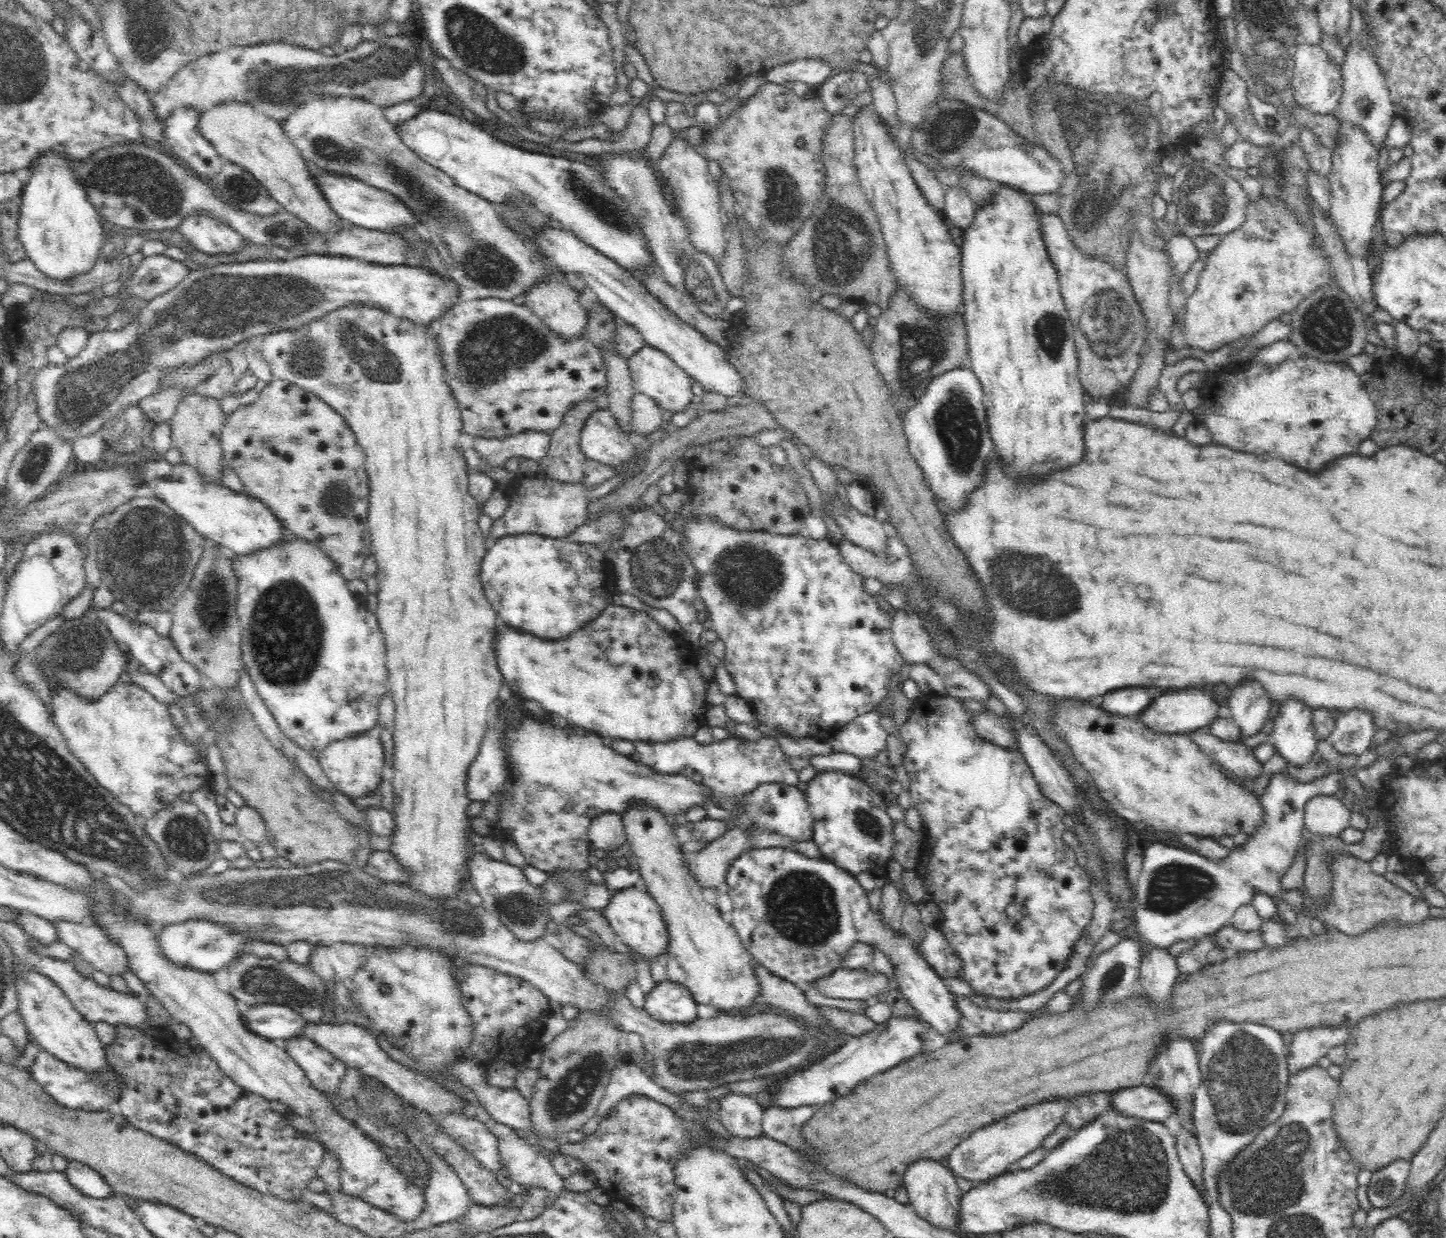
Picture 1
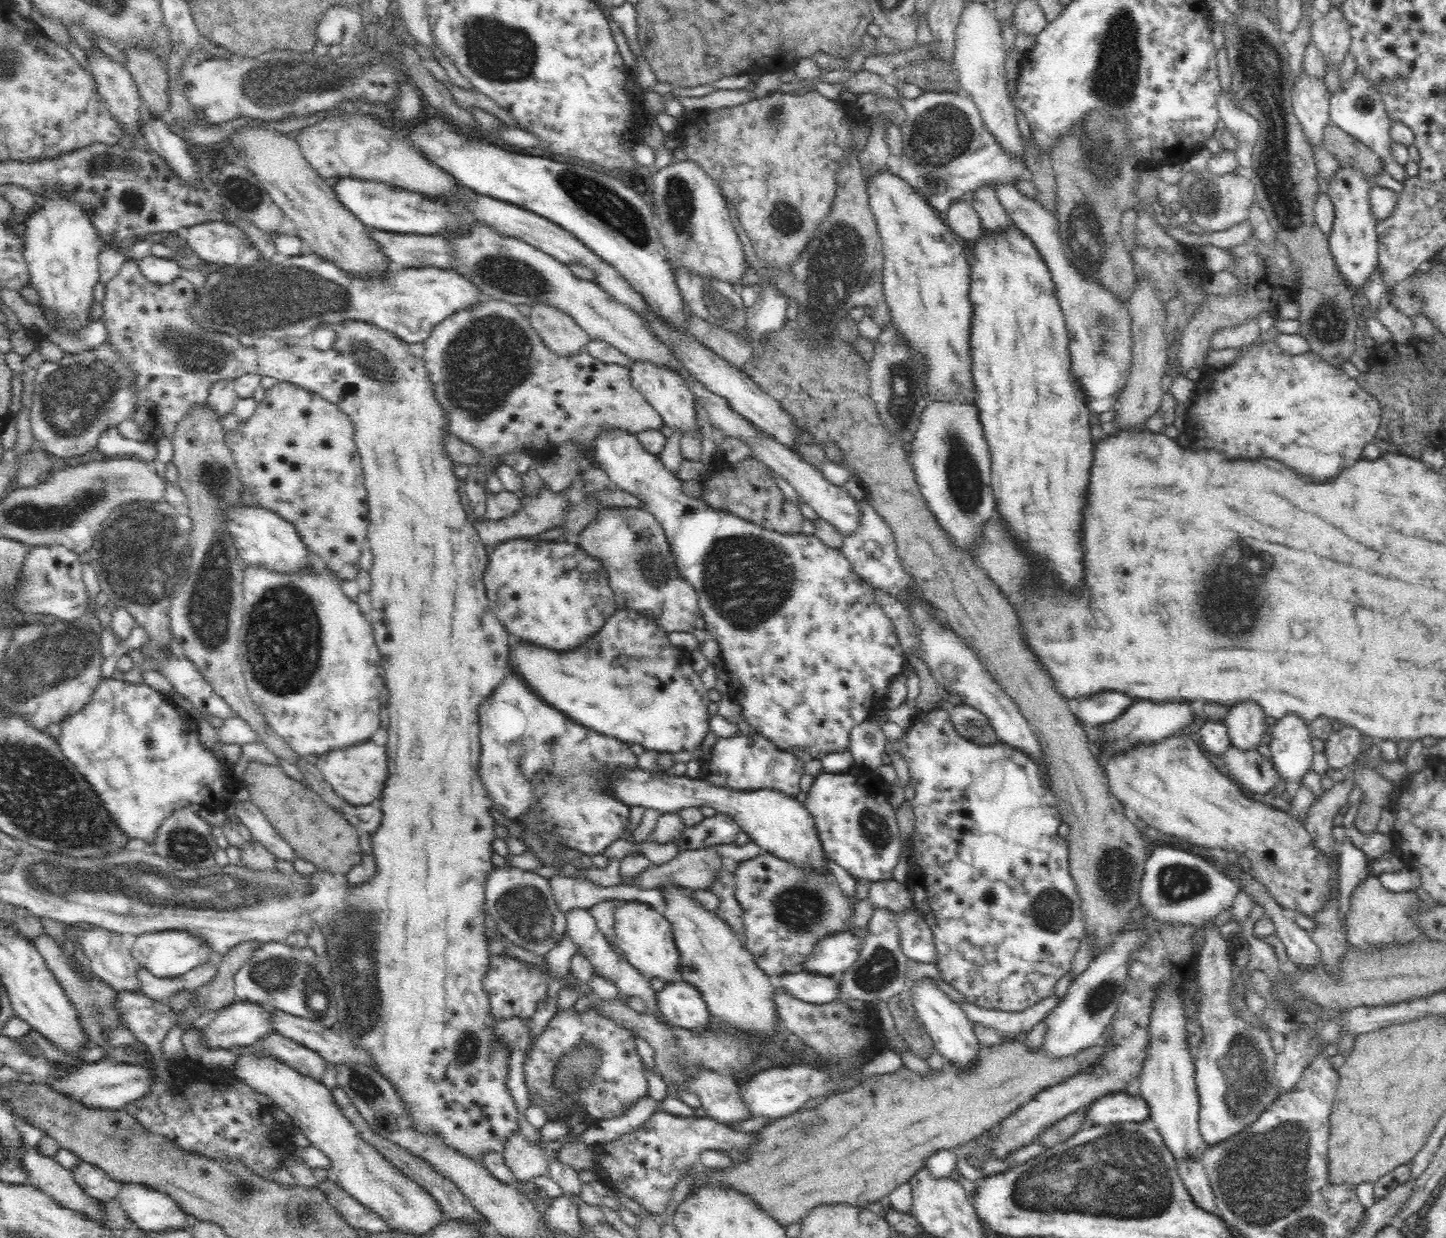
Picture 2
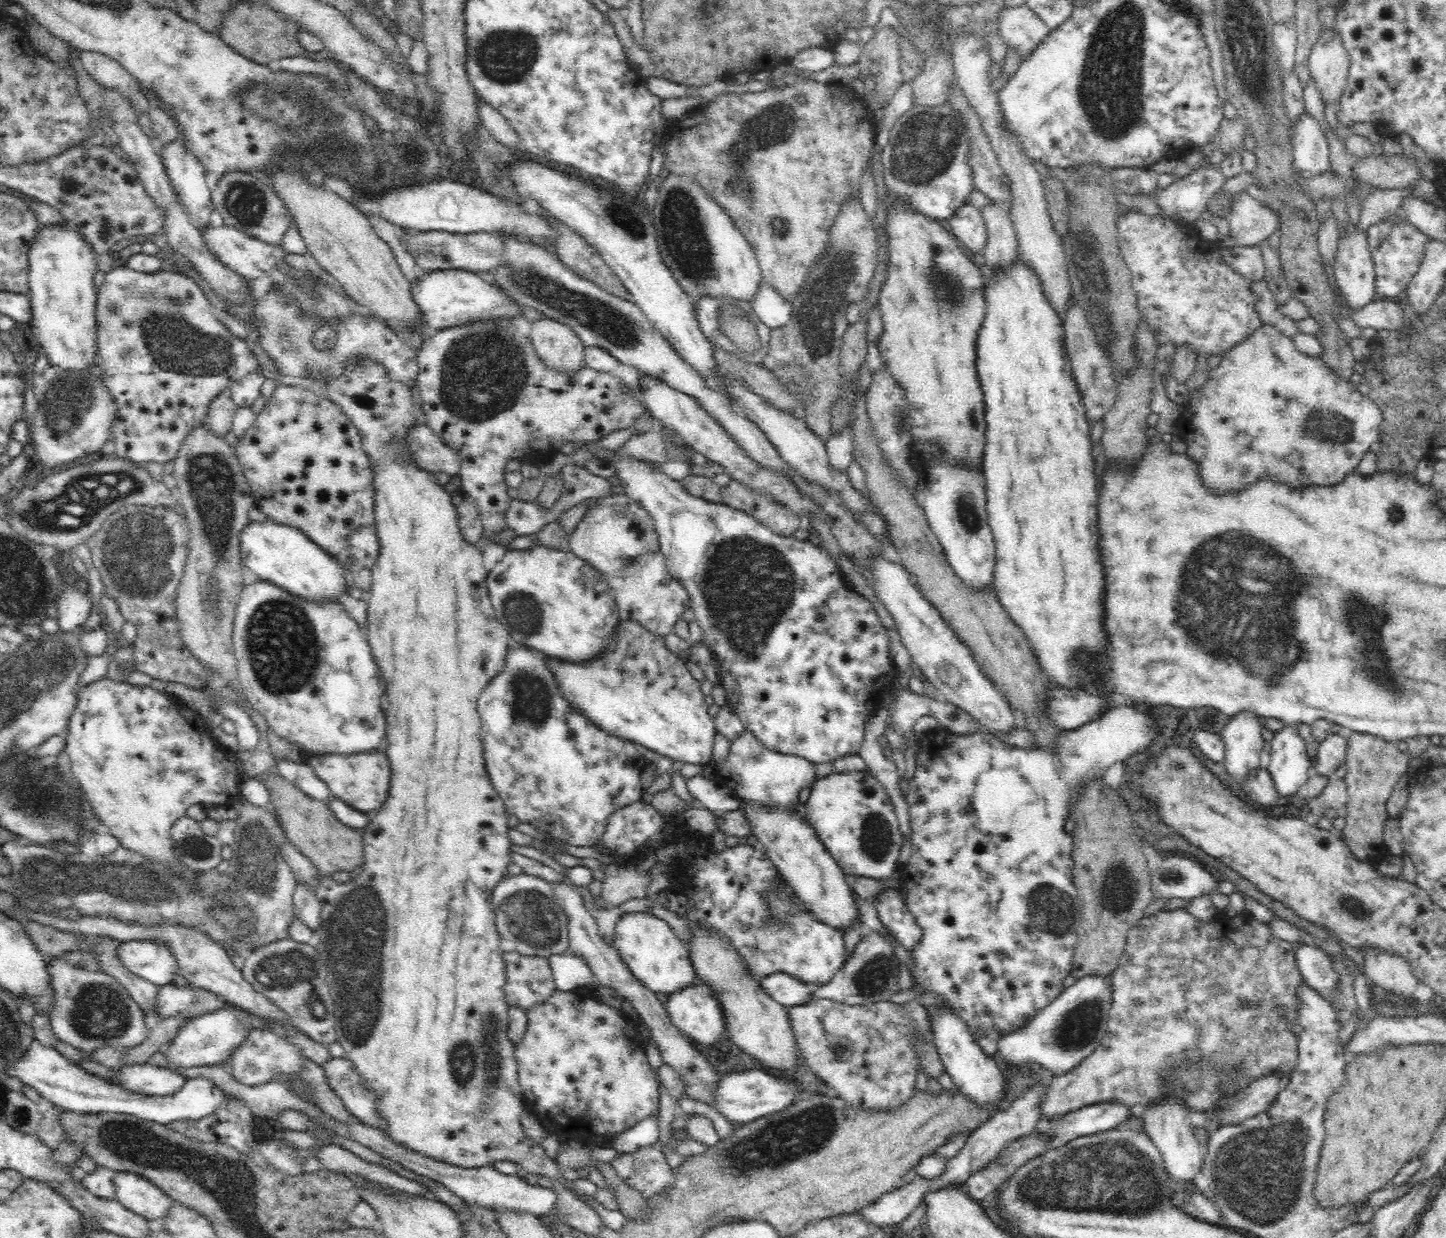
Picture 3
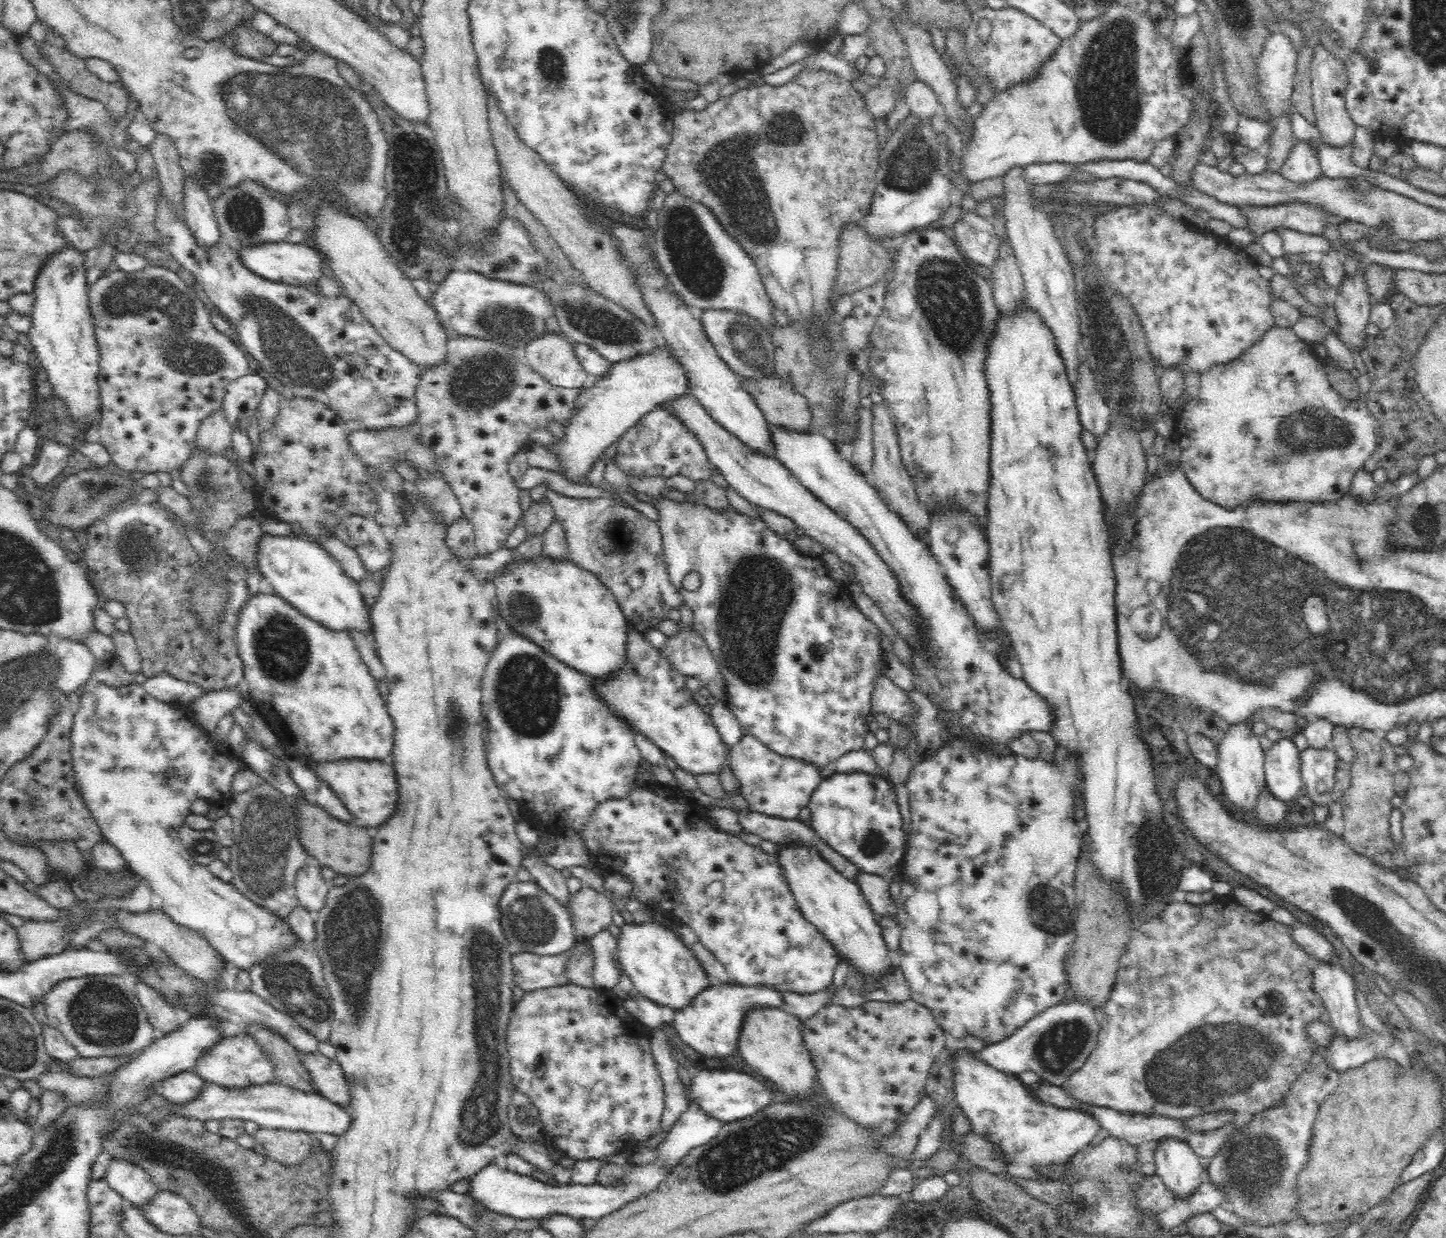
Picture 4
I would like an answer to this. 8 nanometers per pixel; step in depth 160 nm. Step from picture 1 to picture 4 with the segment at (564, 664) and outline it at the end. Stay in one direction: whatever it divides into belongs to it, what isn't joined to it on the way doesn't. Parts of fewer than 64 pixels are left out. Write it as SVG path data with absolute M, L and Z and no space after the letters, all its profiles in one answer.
M628 628L623 662L608 675L591 680L591 693L619 725L640 732L677 762L678 767L699 775L719 772L725 761L722 745L712 717L702 711L703 703L688 687L688 678L678 671L662 649L655 648L644 632Z

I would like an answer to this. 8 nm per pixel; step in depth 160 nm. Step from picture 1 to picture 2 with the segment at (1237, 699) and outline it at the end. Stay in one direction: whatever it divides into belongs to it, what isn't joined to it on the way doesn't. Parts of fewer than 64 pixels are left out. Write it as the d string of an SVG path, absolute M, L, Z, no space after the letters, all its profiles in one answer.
M1254 699L1230 707L1224 722L1228 724L1232 744L1242 750L1256 749L1266 733L1266 711Z

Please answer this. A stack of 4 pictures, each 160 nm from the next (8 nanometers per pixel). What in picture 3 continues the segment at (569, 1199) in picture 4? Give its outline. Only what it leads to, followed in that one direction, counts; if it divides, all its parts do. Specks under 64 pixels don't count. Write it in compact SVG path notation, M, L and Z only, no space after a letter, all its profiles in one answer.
M359 1122L350 1129L354 1140L358 1143L381 1154L386 1159L400 1164L402 1168L415 1172L422 1178L443 1184L452 1194L459 1196L468 1203L476 1203L488 1209L494 1207L522 1208L522 1211L532 1211L534 1214L542 1216L545 1216L556 1204L557 1190L543 1189L533 1183L532 1179L519 1179L516 1175L503 1176L492 1168L465 1168L440 1161L408 1147L407 1144L394 1140L386 1130L375 1129Z

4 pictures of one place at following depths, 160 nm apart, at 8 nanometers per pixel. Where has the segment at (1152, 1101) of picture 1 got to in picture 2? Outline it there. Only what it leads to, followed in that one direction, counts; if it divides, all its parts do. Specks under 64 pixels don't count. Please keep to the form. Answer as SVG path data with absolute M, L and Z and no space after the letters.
M1124 1090L1097 1097L1091 1104L1087 1116L1089 1124L1134 1124L1152 1118L1152 1110L1144 1096L1132 1096Z

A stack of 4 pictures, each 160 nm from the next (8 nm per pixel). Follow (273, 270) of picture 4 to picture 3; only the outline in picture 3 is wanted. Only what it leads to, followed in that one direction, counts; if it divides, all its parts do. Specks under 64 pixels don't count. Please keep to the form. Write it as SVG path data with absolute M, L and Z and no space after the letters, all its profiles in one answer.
M198 226L200 235L202 235L203 246L210 252L213 258L216 258L220 265L224 265L226 269L232 270L236 275L252 280L263 275L268 275L269 271L279 262L283 261L284 253L279 246L271 246L266 242L262 242L259 238L242 232L234 228L234 226Z

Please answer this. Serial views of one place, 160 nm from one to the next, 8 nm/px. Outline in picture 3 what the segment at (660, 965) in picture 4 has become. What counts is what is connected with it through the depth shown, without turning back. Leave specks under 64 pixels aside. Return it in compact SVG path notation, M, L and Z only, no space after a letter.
M636 910L620 914L613 938L615 947L628 968L654 992L674 992L688 986L694 978L690 968L687 944L670 928L668 922L657 918L651 912Z

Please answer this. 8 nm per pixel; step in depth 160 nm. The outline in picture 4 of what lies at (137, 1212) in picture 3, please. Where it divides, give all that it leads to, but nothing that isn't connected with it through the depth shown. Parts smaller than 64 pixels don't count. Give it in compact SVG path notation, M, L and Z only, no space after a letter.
M109 1161L105 1178L124 1201L141 1209L152 1206L160 1191L144 1170L128 1162Z

